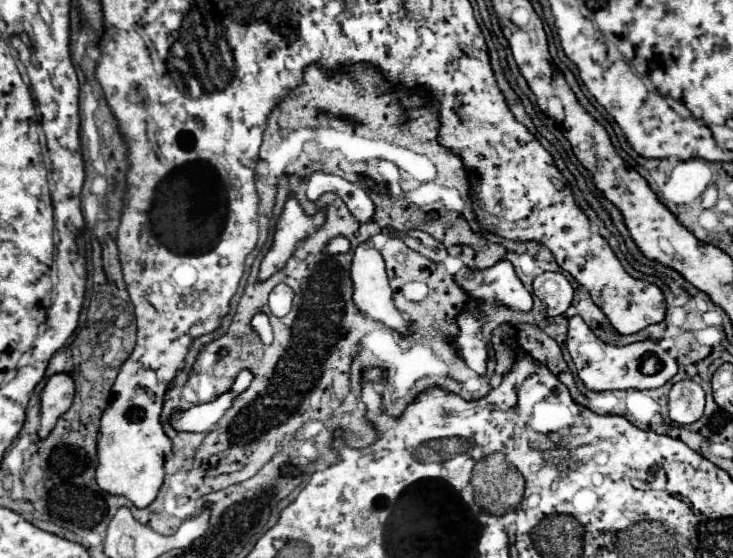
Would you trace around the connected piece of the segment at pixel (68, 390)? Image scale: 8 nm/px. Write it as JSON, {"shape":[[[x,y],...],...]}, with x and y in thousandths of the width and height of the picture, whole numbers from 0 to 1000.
{"shape":[[[91,667],[72,670],[59,703],[56,703],[56,756],[53,756],[53,785],[67,781],[75,753],[94,735],[102,710],[101,683]]]}

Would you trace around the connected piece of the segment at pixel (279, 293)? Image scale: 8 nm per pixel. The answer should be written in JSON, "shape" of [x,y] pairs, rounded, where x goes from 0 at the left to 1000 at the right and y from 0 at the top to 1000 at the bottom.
{"shape":[[[381,509],[370,523],[370,559],[372,563],[392,563],[400,545],[400,516],[392,509]]]}

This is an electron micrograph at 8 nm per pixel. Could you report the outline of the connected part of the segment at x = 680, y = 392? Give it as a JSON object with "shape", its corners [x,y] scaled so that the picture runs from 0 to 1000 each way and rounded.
{"shape":[[[945,681],[921,685],[913,703],[913,749],[926,760],[937,763],[951,756],[959,746],[962,728],[962,703]]]}

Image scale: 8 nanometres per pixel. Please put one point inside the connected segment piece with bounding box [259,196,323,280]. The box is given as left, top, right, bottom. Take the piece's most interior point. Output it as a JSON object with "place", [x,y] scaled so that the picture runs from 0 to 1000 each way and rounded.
{"place":[401,405]}

